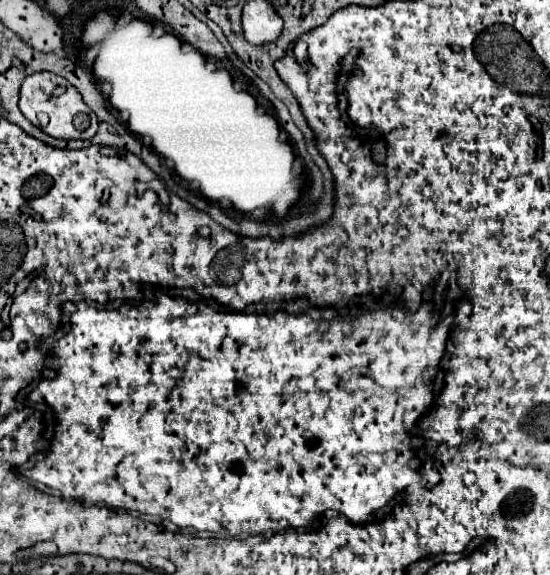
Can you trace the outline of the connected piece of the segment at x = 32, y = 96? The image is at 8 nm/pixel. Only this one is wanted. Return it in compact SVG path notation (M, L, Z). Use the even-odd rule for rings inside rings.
M54 73L28 75L20 87L20 111L22 115L44 133L56 139L92 139L98 131L94 111L82 101L80 93L64 79Z

